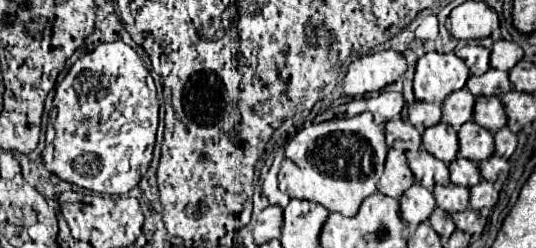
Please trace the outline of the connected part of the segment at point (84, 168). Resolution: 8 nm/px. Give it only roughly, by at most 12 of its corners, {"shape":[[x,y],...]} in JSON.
{"shape":[[124,42],[56,86],[44,166],[100,194],[138,186],[156,86]]}

